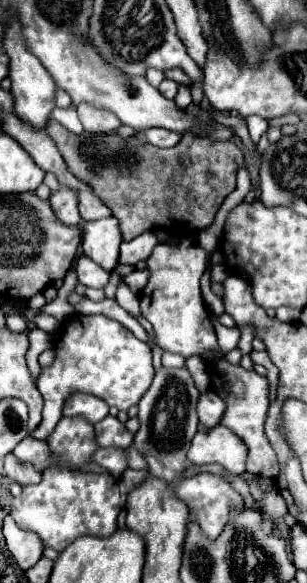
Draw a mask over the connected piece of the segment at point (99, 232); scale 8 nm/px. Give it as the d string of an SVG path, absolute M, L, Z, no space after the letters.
M115 216L83 224L81 254L95 260L107 272L111 272L117 266L121 242L123 238L121 238L119 222Z

